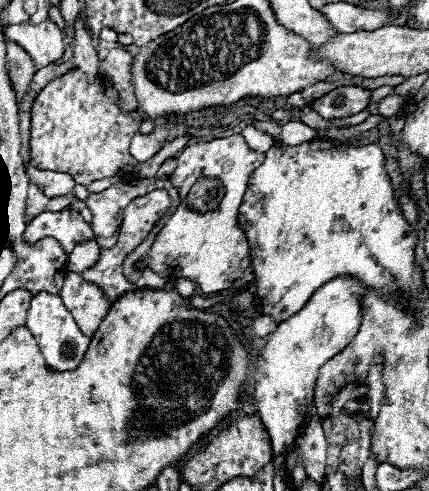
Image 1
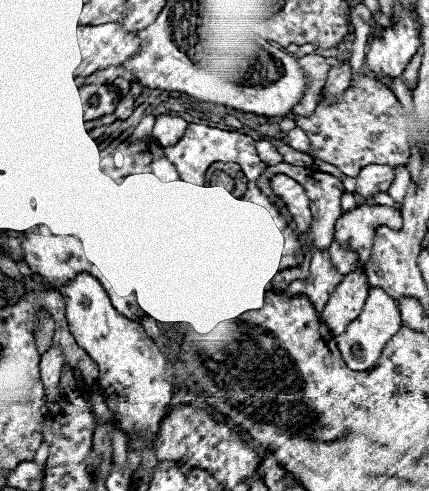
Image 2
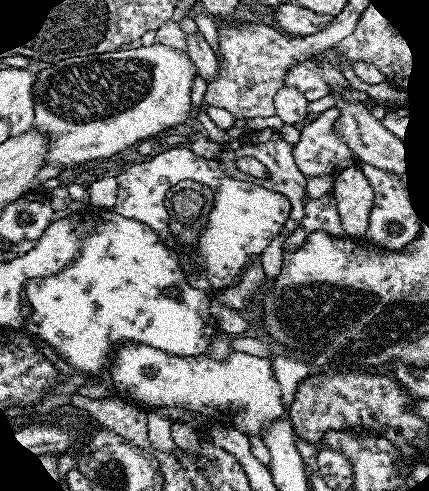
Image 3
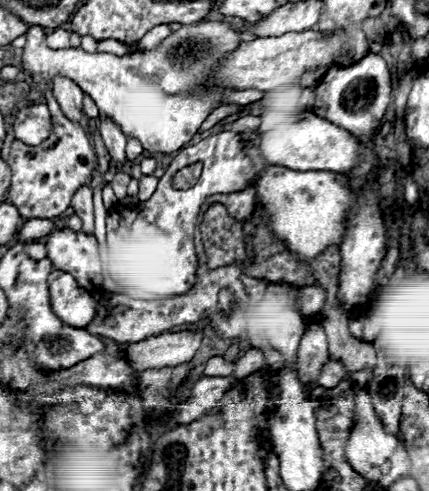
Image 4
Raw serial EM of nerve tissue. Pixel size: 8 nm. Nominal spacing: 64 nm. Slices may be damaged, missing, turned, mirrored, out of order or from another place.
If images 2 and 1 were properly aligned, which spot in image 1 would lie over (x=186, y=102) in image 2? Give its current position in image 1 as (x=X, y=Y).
(x=245, y=110)

